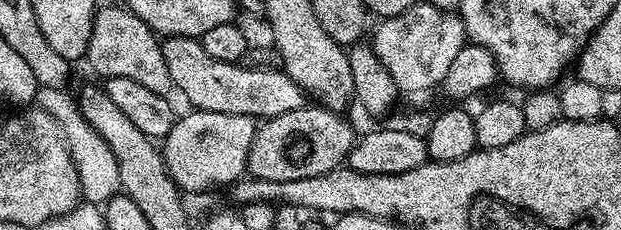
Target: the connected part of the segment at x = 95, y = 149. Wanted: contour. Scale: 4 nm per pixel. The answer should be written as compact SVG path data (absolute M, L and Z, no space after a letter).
M43 86L38 89L35 102L40 109L45 110L59 123L64 132L65 142L69 145L69 155L76 164L76 174L80 178L82 199L103 204L113 198L121 187L118 164L107 142L87 124L87 120L78 112L76 99L66 92L67 90L62 87Z

